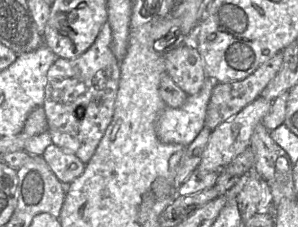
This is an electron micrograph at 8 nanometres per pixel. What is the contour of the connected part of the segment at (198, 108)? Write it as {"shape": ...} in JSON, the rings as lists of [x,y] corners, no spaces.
{"shape":[[[207,77],[200,91],[188,95],[182,106],[163,109],[156,123],[156,133],[162,142],[184,147],[193,142],[205,126],[207,107],[216,83]]]}

